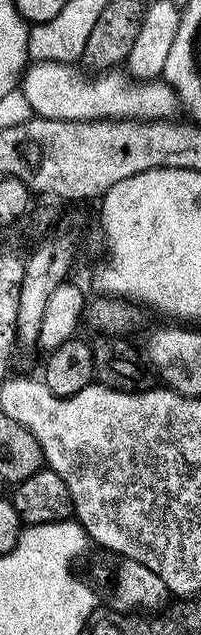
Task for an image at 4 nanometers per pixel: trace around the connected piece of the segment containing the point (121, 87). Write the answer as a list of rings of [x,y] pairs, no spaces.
[[[36,61],[24,69],[22,92],[35,116],[59,121],[167,121],[177,116],[177,93],[163,79],[133,79],[124,71],[93,75],[76,67],[72,63]]]

